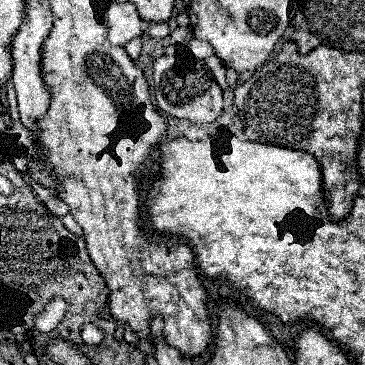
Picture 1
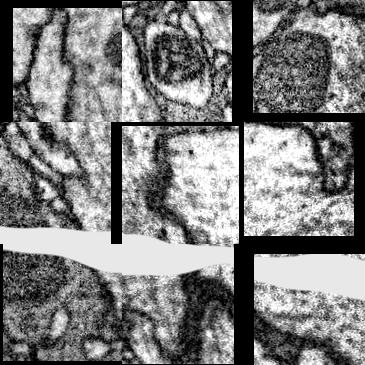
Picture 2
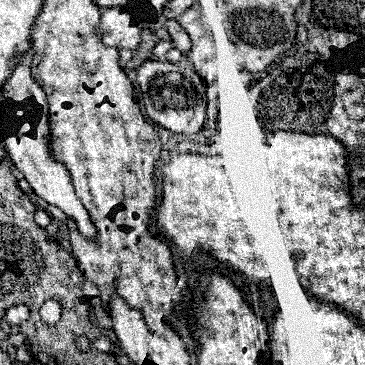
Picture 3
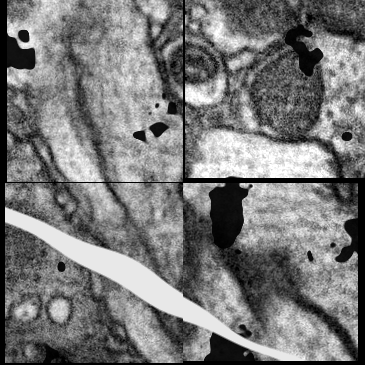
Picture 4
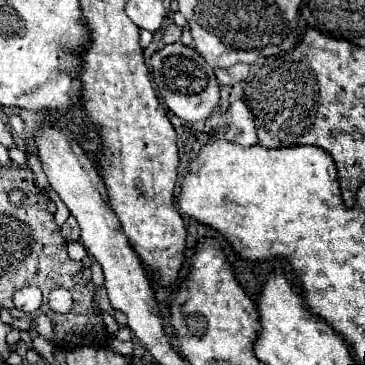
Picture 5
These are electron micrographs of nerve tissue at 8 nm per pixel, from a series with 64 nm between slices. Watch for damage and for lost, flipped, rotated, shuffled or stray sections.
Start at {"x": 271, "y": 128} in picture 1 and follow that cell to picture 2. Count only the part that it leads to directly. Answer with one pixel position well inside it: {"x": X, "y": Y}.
{"x": 299, "y": 58}

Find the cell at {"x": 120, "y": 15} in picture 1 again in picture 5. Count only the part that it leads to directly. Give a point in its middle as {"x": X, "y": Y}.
{"x": 146, "y": 8}

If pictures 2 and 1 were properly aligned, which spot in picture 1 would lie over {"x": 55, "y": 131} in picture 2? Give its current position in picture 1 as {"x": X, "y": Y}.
{"x": 65, "y": 148}

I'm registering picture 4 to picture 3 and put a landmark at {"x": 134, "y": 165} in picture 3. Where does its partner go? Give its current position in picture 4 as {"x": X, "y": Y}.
{"x": 157, "y": 143}

